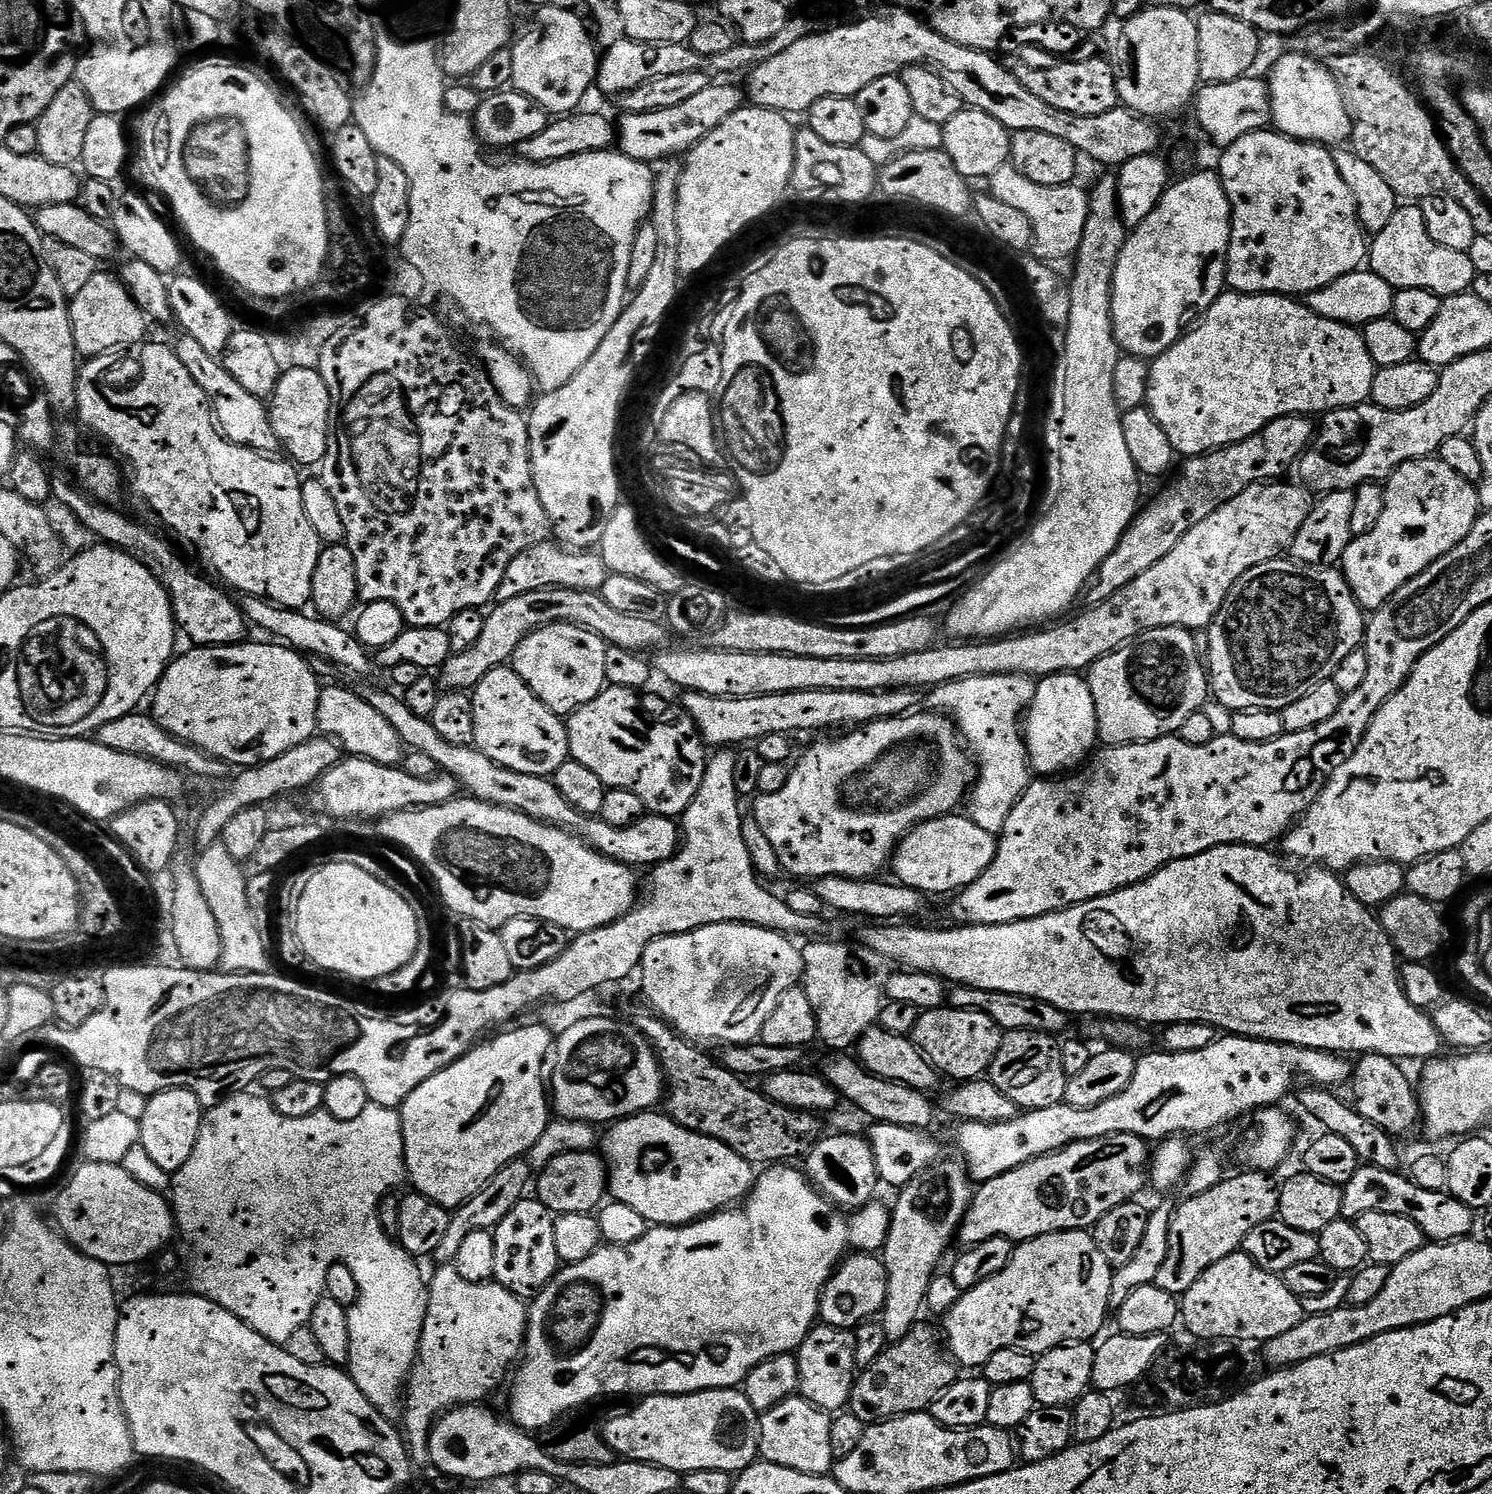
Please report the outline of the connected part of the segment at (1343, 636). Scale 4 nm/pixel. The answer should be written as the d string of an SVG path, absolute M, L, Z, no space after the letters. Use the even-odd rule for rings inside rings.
M1291 558L1262 562L1258 566L1254 566L1254 570L1246 570L1246 574L1242 574L1242 578L1238 578L1238 582L1234 582L1230 594L1226 594L1226 602L1222 602L1218 614L1206 629L1206 635L1208 635L1206 671L1210 677L1211 695L1222 706L1229 708L1233 714L1250 712L1254 708L1283 710L1286 706L1290 706L1290 702L1298 702L1298 698L1302 698L1305 694L1310 694L1310 690L1314 690L1314 686L1332 679L1334 670L1338 670L1338 662L1342 662L1342 658L1346 658L1346 654L1350 654L1355 648L1361 647L1365 631L1365 613L1354 598L1354 594L1346 582L1343 571L1339 567L1321 566L1319 564L1299 564L1298 561Z

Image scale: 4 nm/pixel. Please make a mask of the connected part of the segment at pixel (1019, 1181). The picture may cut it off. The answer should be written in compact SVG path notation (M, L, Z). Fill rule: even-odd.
M1110 1134L1106 1138L1076 1140L1045 1156L1034 1158L993 1180L983 1181L975 1189L972 1204L960 1223L961 1245L981 1244L990 1238L1006 1238L1013 1242L1033 1240L1051 1232L1075 1232L1091 1229L1114 1206L1135 1201L1150 1180L1150 1144L1134 1134Z

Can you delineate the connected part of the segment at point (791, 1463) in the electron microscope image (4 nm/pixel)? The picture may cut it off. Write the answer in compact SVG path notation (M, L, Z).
M797 1394L786 1402L774 1406L774 1410L760 1417L760 1456L767 1463L786 1466L790 1470L805 1472L811 1476L823 1476L833 1471L834 1457L830 1446L829 1413L813 1406L809 1400Z

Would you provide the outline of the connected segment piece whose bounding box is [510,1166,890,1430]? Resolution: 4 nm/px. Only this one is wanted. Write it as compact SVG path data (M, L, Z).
M768 1166L757 1175L751 1192L739 1206L726 1208L680 1228L649 1227L648 1233L638 1238L638 1242L630 1242L630 1246L604 1244L583 1262L563 1265L551 1282L531 1301L528 1309L528 1333L524 1335L522 1359L514 1372L516 1385L512 1388L511 1419L519 1428L543 1430L567 1417L564 1416L567 1412L572 1412L599 1396L686 1396L690 1392L704 1392L708 1388L736 1388L743 1385L754 1366L787 1352L795 1353L808 1331L818 1323L824 1287L840 1261L849 1255L850 1250L853 1253L879 1253L888 1237L889 1219L889 1209L883 1208L879 1202L867 1204L866 1207L857 1208L851 1214L845 1215L835 1204L816 1191L811 1180L799 1167Z

